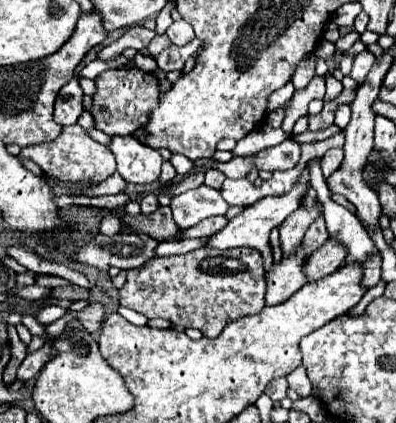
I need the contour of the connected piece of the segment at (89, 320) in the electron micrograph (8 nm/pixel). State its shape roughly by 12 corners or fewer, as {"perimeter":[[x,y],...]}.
{"perimeter":[[95,302],[81,312],[69,312],[89,332],[97,332],[105,318],[103,306]]}

